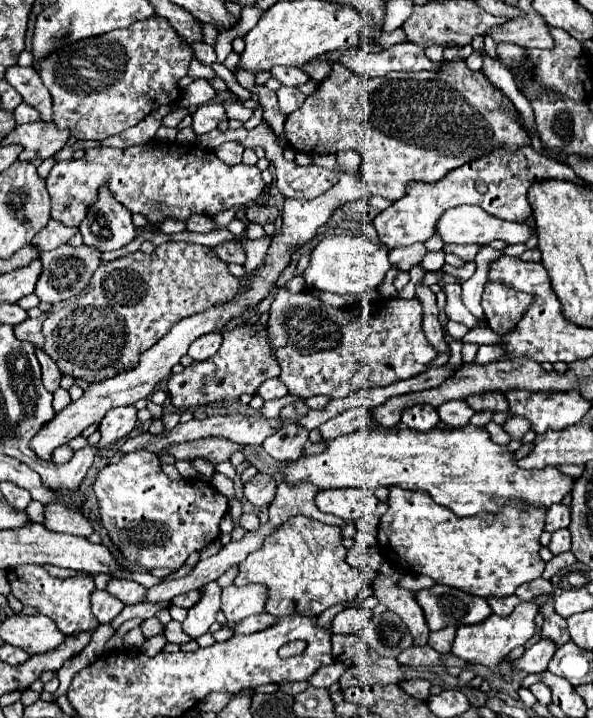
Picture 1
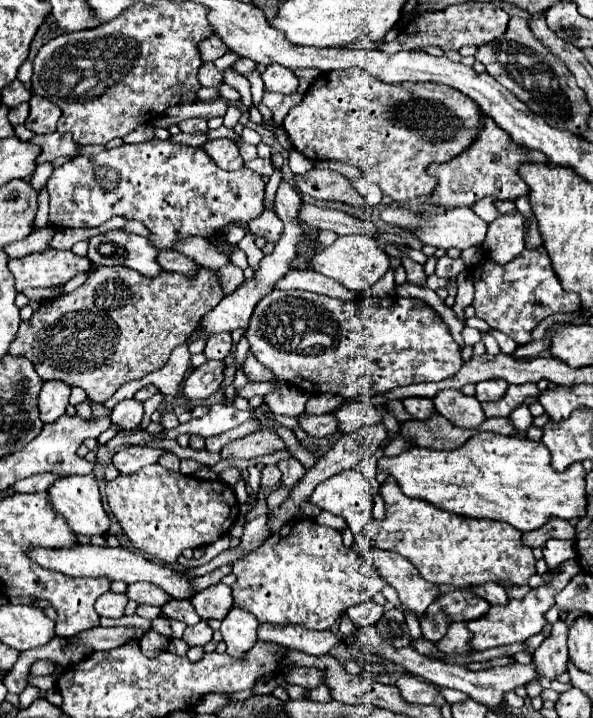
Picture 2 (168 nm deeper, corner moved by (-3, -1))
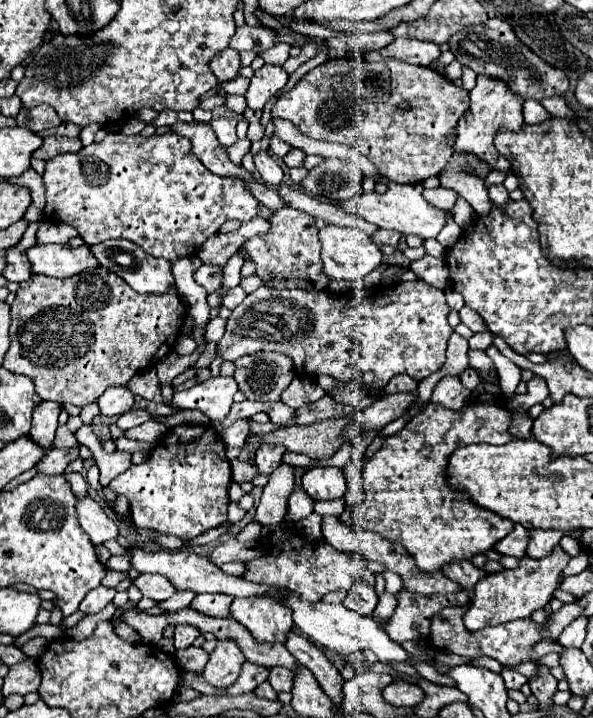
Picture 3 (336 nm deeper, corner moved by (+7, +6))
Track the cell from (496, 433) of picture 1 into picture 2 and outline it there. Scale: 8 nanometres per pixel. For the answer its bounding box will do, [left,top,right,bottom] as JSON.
[434,390,486,428]

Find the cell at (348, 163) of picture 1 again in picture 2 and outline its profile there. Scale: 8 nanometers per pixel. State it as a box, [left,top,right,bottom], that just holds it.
[350,178,382,206]

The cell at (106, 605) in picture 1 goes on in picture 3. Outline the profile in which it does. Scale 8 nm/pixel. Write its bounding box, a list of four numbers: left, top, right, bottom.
[80,585,116,615]

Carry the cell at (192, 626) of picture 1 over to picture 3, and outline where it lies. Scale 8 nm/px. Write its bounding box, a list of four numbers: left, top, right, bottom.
[174,625,200,649]

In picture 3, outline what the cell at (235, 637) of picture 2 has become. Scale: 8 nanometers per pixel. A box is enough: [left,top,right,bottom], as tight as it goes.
[202,641,246,689]

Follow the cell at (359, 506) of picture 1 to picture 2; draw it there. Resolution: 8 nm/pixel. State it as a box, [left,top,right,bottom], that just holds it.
[310,470,376,558]

